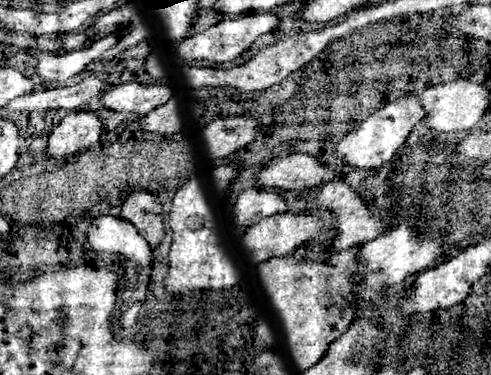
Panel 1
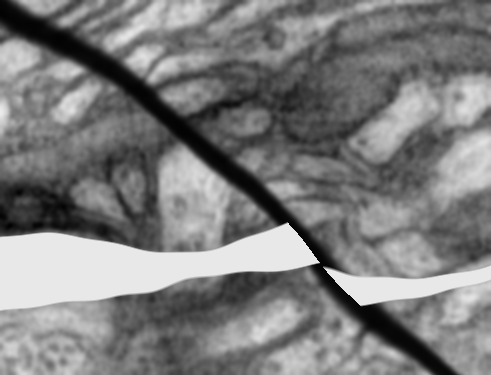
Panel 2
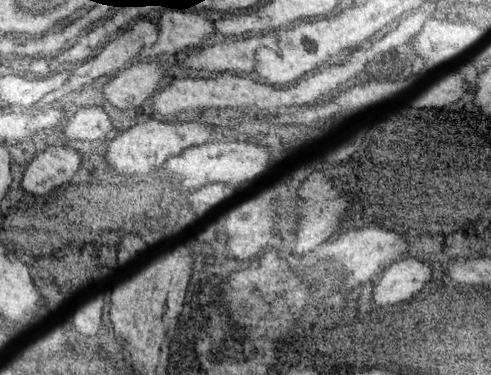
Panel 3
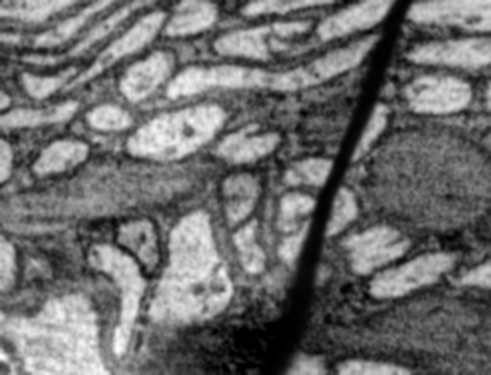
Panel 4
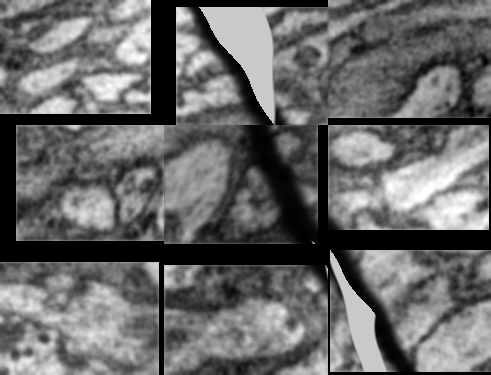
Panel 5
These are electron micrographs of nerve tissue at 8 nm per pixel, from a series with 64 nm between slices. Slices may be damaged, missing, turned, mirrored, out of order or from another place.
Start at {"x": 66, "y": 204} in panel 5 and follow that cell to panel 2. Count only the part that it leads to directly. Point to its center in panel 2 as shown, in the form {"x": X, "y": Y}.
{"x": 93, "y": 196}

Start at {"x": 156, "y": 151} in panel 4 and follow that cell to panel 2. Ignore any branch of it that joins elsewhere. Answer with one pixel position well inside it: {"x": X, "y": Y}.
{"x": 184, "y": 99}

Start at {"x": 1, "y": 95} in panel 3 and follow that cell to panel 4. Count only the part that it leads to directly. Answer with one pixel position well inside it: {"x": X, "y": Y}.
{"x": 39, "y": 87}

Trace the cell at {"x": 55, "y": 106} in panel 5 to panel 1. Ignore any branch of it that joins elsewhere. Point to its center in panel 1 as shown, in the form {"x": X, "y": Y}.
{"x": 79, "y": 131}

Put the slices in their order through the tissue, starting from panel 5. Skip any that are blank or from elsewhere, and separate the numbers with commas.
5, 2, 1, 4, 3

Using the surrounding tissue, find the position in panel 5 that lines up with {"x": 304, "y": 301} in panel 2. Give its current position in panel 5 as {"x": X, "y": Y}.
{"x": 296, "y": 316}

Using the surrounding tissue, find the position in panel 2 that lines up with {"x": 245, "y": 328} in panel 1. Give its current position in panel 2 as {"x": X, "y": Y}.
{"x": 231, "y": 341}

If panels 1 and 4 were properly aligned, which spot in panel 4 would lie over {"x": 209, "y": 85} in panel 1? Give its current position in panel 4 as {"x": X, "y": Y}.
{"x": 255, "y": 81}

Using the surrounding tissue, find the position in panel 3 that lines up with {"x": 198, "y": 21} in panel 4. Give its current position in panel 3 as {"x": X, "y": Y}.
{"x": 201, "y": 32}

